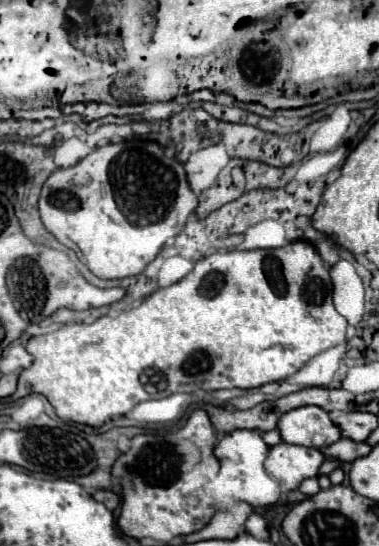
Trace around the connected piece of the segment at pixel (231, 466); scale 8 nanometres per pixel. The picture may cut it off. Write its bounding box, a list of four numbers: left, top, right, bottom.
[205,430,281,508]

